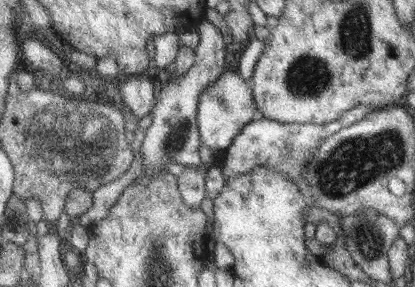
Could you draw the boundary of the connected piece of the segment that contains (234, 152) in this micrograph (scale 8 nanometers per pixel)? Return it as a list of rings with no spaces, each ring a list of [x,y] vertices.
[[[358,106],[344,113],[344,116],[341,116],[338,120],[321,125],[314,123],[284,124],[266,117],[263,117],[260,120],[251,121],[240,131],[240,134],[237,134],[234,137],[234,140],[231,141],[231,146],[223,152],[222,156],[218,156],[218,159],[223,158],[223,178],[225,180],[226,178],[236,178],[241,174],[249,172],[249,170],[254,170],[259,164],[265,164],[265,166],[271,166],[271,168],[273,168],[276,172],[281,172],[283,176],[287,176],[289,180],[295,184],[298,184],[298,188],[302,188],[300,184],[302,184],[302,182],[305,180],[301,168],[303,168],[307,162],[309,162],[309,158],[313,156],[315,150],[319,147],[319,144],[322,144],[323,140],[326,140],[329,136],[336,134],[336,132],[338,132],[340,129],[362,120],[372,110],[373,109],[371,107]]]

